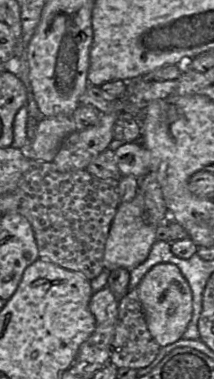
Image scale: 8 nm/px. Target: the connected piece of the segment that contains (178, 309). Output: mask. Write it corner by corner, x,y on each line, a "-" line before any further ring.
172,263
153,266
135,288
142,305
147,327
159,346
164,347
180,339
192,318
192,292
179,268

